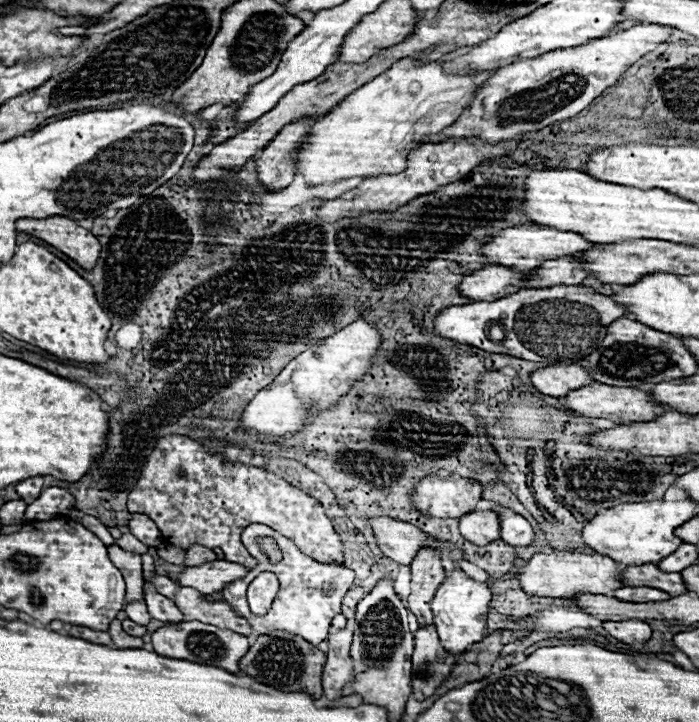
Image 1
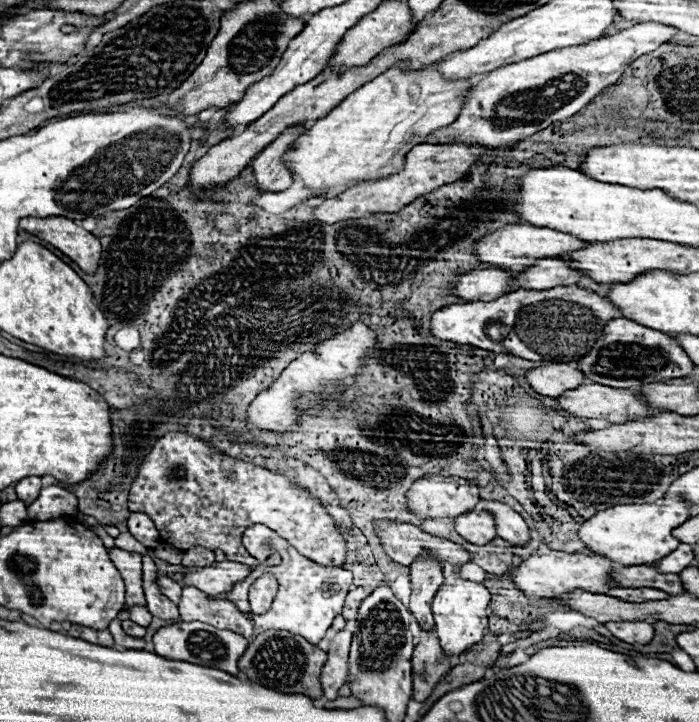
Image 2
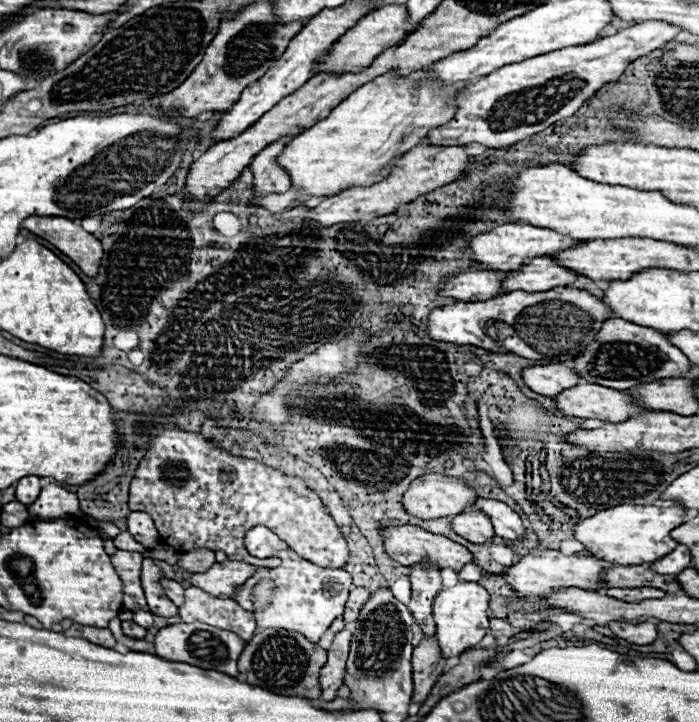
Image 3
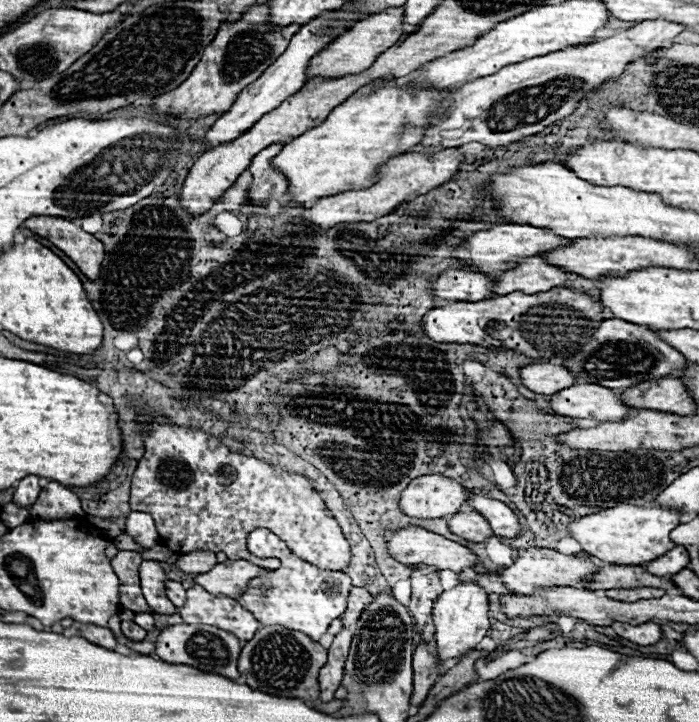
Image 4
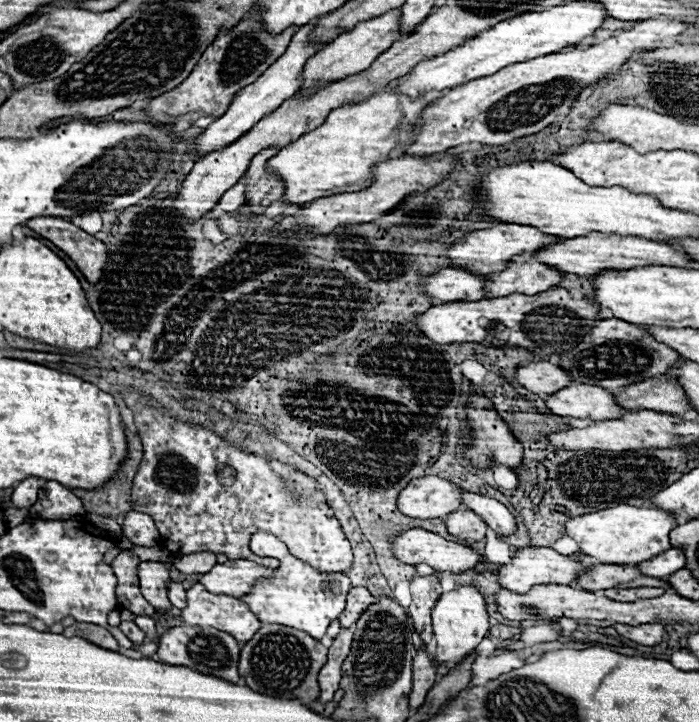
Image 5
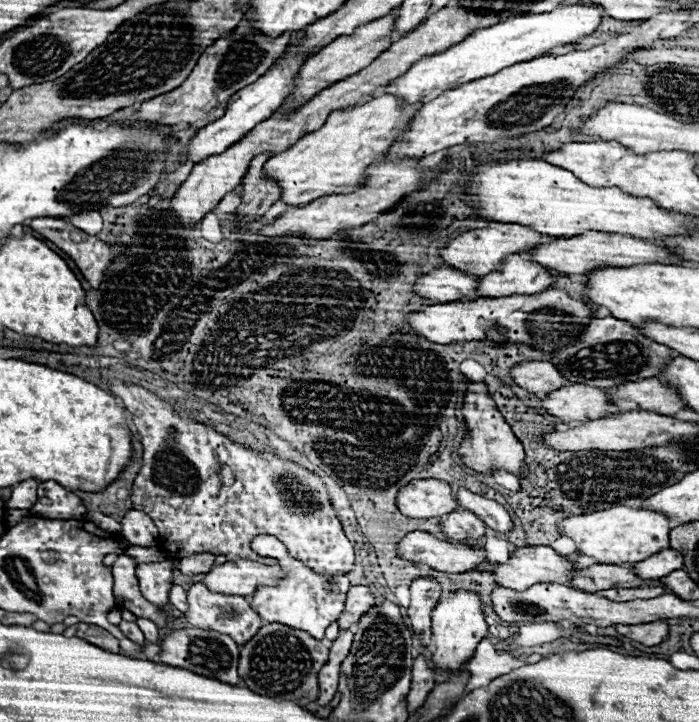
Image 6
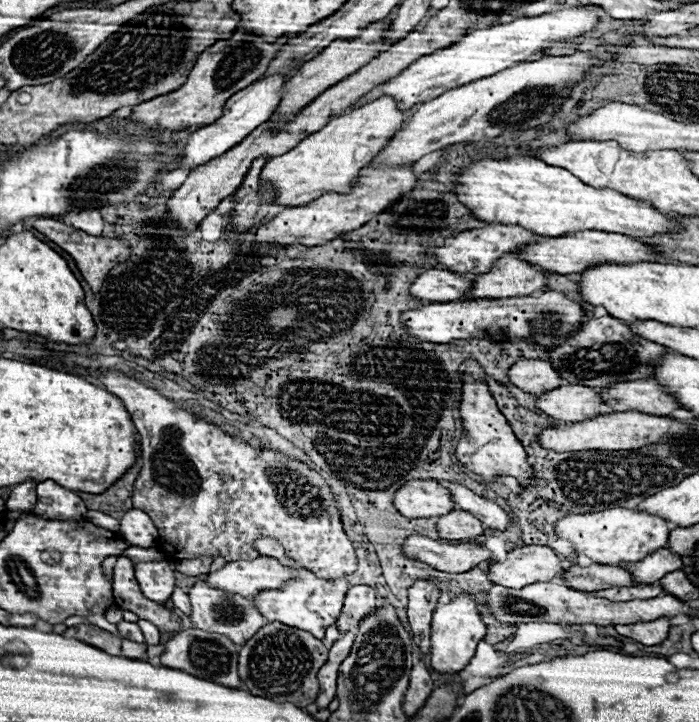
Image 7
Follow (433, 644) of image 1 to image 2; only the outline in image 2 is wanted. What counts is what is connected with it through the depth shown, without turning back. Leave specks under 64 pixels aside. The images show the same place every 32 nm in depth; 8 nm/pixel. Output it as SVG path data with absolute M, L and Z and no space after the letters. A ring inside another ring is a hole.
M422 630L420 640L414 646L412 656L412 682L414 682L414 700L422 702L432 694L438 680L450 670L450 656L442 652L438 636L434 630Z

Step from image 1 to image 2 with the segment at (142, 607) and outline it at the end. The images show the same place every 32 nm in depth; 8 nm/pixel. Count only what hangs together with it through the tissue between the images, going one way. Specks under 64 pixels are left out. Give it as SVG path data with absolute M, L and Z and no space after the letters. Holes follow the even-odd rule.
M128 606L126 610L130 612L130 618L132 618L136 624L148 626L148 624L150 624L150 620L152 620L150 612L146 610L146 606Z

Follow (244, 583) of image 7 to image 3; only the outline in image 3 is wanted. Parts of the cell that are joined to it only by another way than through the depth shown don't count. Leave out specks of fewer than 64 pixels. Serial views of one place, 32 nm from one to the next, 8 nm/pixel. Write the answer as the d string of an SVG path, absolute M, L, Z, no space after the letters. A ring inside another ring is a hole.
M226 560L226 562L216 562L212 568L204 572L194 572L188 578L188 582L192 586L202 588L204 592L210 592L212 596L220 596L220 594L232 596L236 586L242 586L244 580L248 580L248 576L252 576L254 572L256 572L256 566Z

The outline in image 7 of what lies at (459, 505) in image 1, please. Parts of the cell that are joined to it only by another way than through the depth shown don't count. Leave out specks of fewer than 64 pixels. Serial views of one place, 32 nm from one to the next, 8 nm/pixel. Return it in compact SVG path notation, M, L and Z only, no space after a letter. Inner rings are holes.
M410 480L394 494L394 506L406 518L442 516L452 508L452 496L436 480Z

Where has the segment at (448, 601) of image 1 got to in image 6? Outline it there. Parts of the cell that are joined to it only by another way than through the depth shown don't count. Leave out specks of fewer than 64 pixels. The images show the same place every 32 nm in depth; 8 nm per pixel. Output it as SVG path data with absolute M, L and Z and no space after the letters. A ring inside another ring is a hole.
M472 590L450 592L432 610L432 634L436 640L436 652L432 656L432 662L438 668L458 670L466 662L466 658L470 658L474 654L478 642L482 638L486 638L486 634L488 634L488 624L486 624L480 596Z

